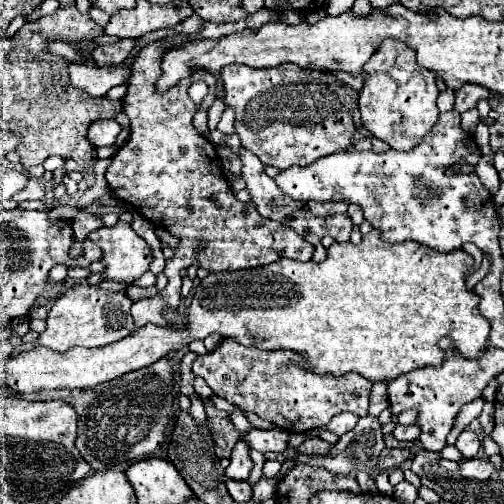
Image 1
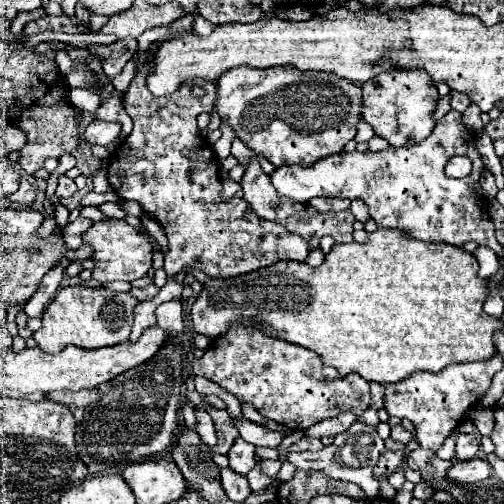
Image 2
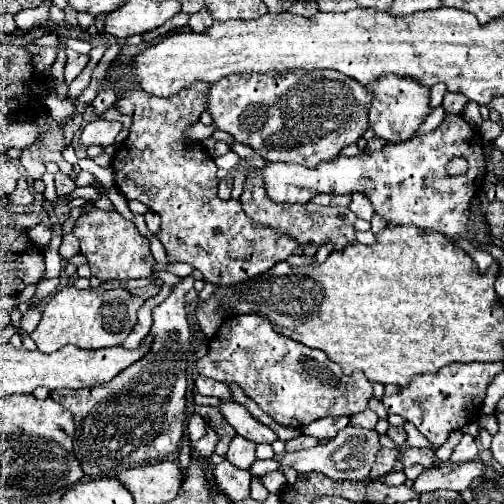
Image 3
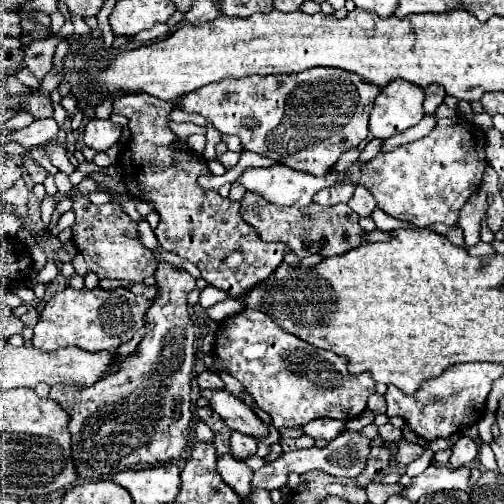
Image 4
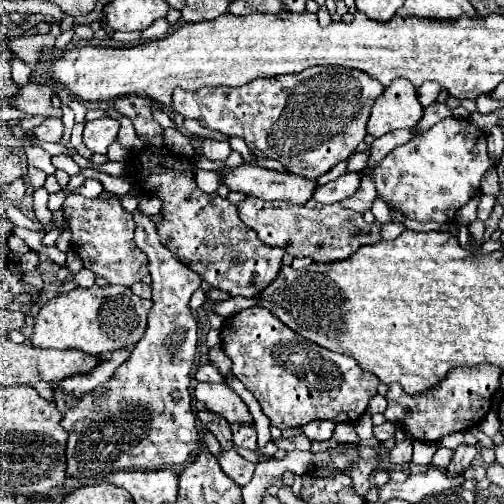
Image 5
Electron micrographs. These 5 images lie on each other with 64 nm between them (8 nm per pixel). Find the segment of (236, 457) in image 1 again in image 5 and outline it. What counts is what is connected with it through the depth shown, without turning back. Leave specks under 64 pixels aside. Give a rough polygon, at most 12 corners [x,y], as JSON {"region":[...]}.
{"region":[[232,428],[236,448],[256,450],[256,428]]}

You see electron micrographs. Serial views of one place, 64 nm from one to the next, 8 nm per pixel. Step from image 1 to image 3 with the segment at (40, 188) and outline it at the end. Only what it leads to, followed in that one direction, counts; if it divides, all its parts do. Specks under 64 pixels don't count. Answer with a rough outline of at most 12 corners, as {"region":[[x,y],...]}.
{"region":[[24,178],[8,200],[15,205],[34,202],[34,192]]}

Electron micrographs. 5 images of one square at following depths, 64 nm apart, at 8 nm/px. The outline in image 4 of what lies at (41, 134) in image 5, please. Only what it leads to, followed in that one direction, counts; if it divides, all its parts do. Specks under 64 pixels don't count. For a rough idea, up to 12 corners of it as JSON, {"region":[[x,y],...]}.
{"region":[[54,118],[34,120],[22,130],[8,132],[2,144],[24,148],[46,144],[60,128]]}

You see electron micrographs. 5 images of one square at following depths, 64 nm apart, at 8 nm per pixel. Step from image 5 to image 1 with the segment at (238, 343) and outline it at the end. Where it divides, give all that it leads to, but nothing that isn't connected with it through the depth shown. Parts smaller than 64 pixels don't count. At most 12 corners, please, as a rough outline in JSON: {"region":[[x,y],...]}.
{"region":[[222,340],[192,372],[290,434],[368,414],[372,382]]}

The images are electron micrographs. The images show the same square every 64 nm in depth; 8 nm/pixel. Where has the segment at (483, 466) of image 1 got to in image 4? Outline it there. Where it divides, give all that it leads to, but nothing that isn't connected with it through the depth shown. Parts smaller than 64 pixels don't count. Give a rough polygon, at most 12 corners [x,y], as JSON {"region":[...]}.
{"region":[[430,464],[412,478],[404,496],[438,490],[468,492],[470,468]]}

